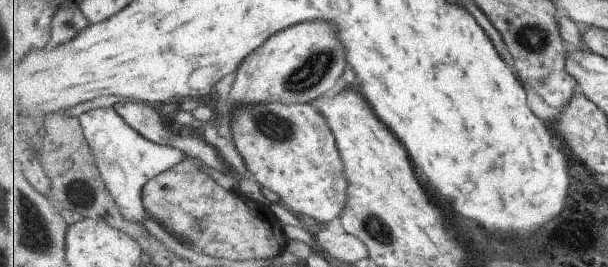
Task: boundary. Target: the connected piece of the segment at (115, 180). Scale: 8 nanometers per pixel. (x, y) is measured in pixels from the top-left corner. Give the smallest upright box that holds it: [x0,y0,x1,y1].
[80,103,187,225]

